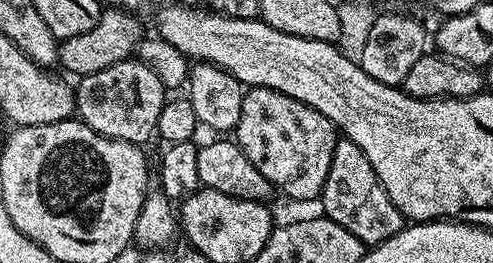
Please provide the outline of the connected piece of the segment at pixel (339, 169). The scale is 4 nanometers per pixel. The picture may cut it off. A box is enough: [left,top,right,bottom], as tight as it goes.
[322,138,406,246]

